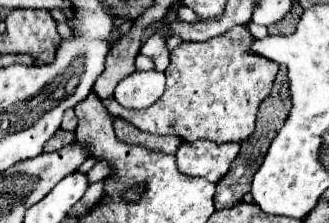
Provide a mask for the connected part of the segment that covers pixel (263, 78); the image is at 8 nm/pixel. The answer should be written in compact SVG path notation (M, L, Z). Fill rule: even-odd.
M232 27L230 31L212 37L202 43L180 43L174 51L170 51L170 65L166 73L166 91L164 95L152 103L148 109L129 110L121 107L117 101L110 97L103 101L103 105L114 118L126 119L134 123L138 129L152 133L152 135L176 135L184 141L208 139L216 143L242 143L250 137L256 123L256 111L264 97L268 97L274 77L278 73L278 63L268 61L266 57L258 57L252 53L252 43L256 39L250 35L248 27Z

